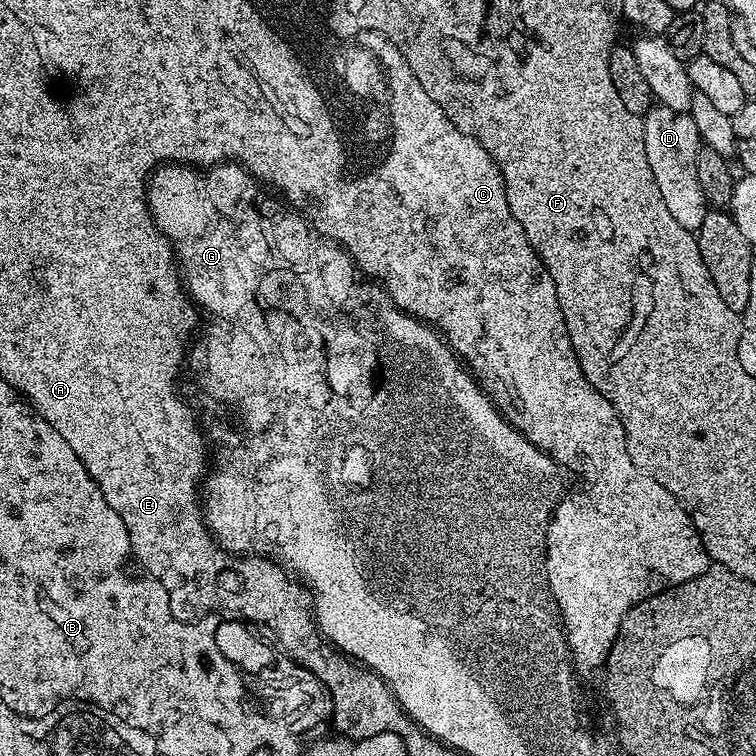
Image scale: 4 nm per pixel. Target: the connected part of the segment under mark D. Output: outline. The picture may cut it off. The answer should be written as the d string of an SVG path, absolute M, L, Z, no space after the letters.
M652 106L648 113L643 113L642 119L646 162L650 162L650 170L654 170L654 182L658 182L658 194L662 194L666 210L670 210L670 215L674 222L678 222L678 226L689 230L700 228L710 205L702 194L702 186L698 186L696 159L702 145L698 126L694 126L694 118L688 112Z

